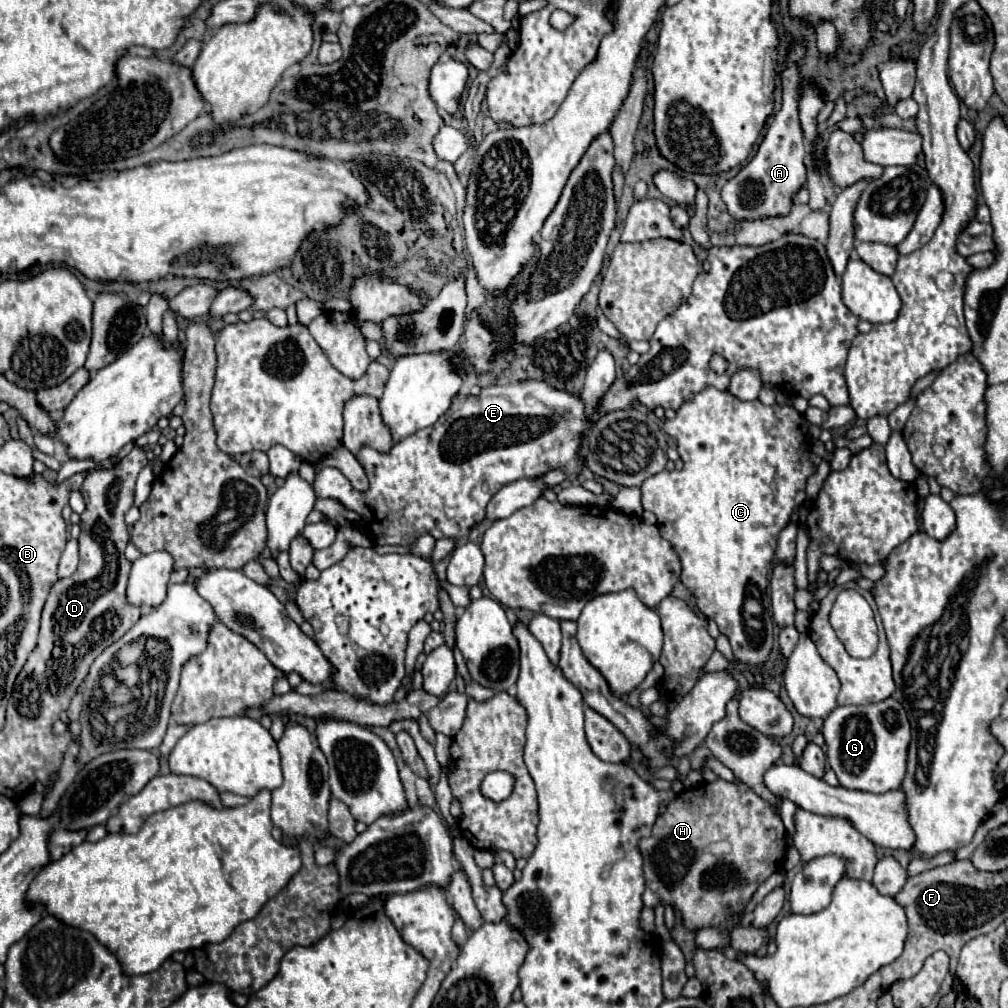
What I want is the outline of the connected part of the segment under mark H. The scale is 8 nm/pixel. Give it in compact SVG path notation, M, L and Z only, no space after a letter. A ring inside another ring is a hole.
M715 779L711 783L703 783L701 787L685 789L683 793L675 795L675 799L667 805L667 811L657 817L651 835L639 841L645 875L643 903L647 907L655 907L657 903L673 905L681 911L685 927L693 931L709 925L735 927L737 919L733 917L733 913L743 909L743 891L747 905L755 889L779 867L783 867L783 859L787 853L787 833L777 813L779 805L781 799L775 807L769 801L761 799L745 783L731 783L725 779Z

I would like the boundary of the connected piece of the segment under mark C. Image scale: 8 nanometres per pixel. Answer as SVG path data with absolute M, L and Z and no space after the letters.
M707 387L701 393L697 393L691 401L687 401L677 411L675 419L665 421L665 433L669 433L671 437L677 439L677 451L683 459L683 469L681 471L661 471L661 473L645 479L643 485L641 485L643 509L655 513L657 527L659 527L663 539L667 539L675 547L675 553L681 559L681 565L683 565L681 581L683 581L683 585L697 599L699 611L707 619L713 619L717 623L719 631L723 635L727 635L737 661L749 663L751 667L763 667L769 661L769 655L771 655L771 649L773 649L773 617L771 617L771 609L769 609L771 603L769 603L769 597L767 597L767 573L771 569L771 559L773 559L773 553L775 553L775 547L777 547L779 531L791 519L793 509L805 501L805 481L807 481L809 475L815 473L815 467L809 461L809 447L811 446L810 439L808 439L809 425L810 423L804 415L797 413L793 407L781 407L781 409L779 407L767 407L759 399L739 401L729 391L717 391L713 387Z

